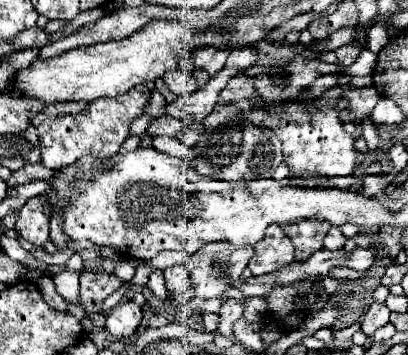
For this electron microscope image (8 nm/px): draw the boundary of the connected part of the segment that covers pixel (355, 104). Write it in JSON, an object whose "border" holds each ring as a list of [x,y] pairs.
{"border":[[[341,76],[337,80],[337,86],[341,86],[343,90],[341,96],[349,102],[345,110],[351,114],[351,120],[355,124],[361,124],[365,118],[369,118],[371,110],[375,108],[377,100],[381,98],[381,94],[375,88],[353,88],[347,76]]]}

